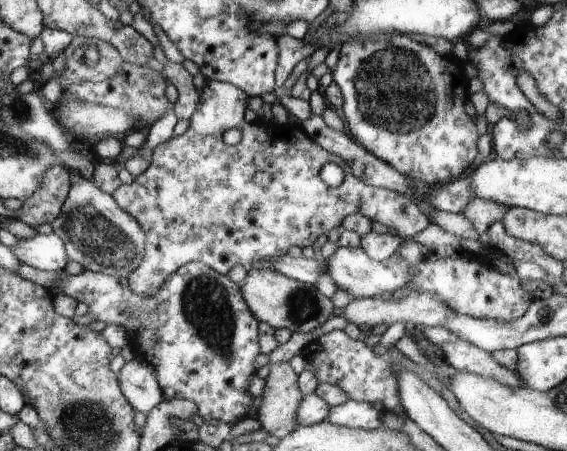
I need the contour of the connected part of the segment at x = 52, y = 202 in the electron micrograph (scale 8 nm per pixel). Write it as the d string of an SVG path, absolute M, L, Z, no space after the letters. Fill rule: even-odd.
M62 164L50 166L41 189L23 201L21 208L16 211L16 219L32 228L54 222L61 215L69 197L71 177L72 172Z

